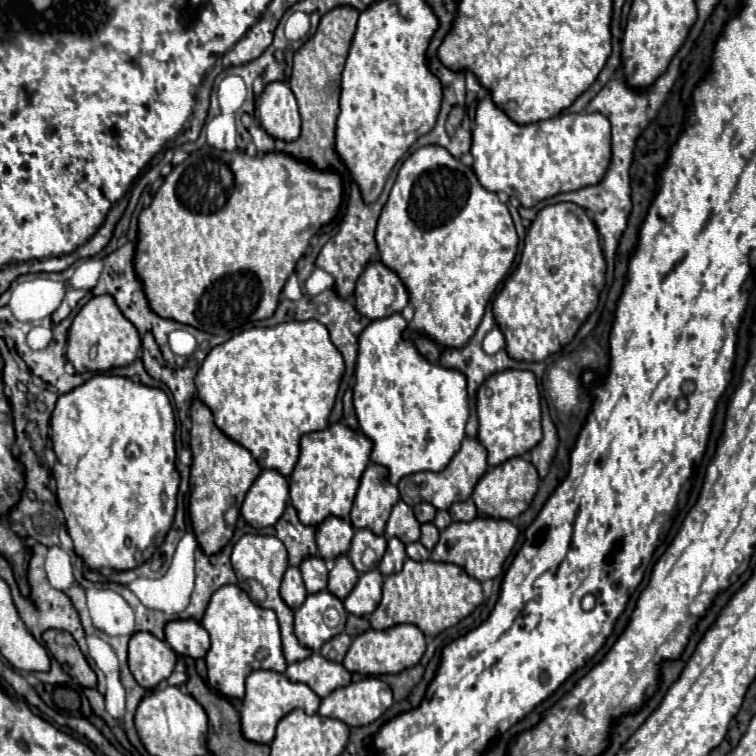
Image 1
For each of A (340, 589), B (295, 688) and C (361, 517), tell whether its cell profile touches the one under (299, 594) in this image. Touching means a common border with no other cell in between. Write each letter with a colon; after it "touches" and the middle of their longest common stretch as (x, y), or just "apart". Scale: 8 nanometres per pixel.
A: apart
B: apart
C: apart

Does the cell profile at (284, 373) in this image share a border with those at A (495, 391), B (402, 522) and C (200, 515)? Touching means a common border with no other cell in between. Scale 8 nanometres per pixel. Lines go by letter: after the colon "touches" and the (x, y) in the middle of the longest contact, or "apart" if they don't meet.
A: apart
B: apart
C: touches (226, 434)

